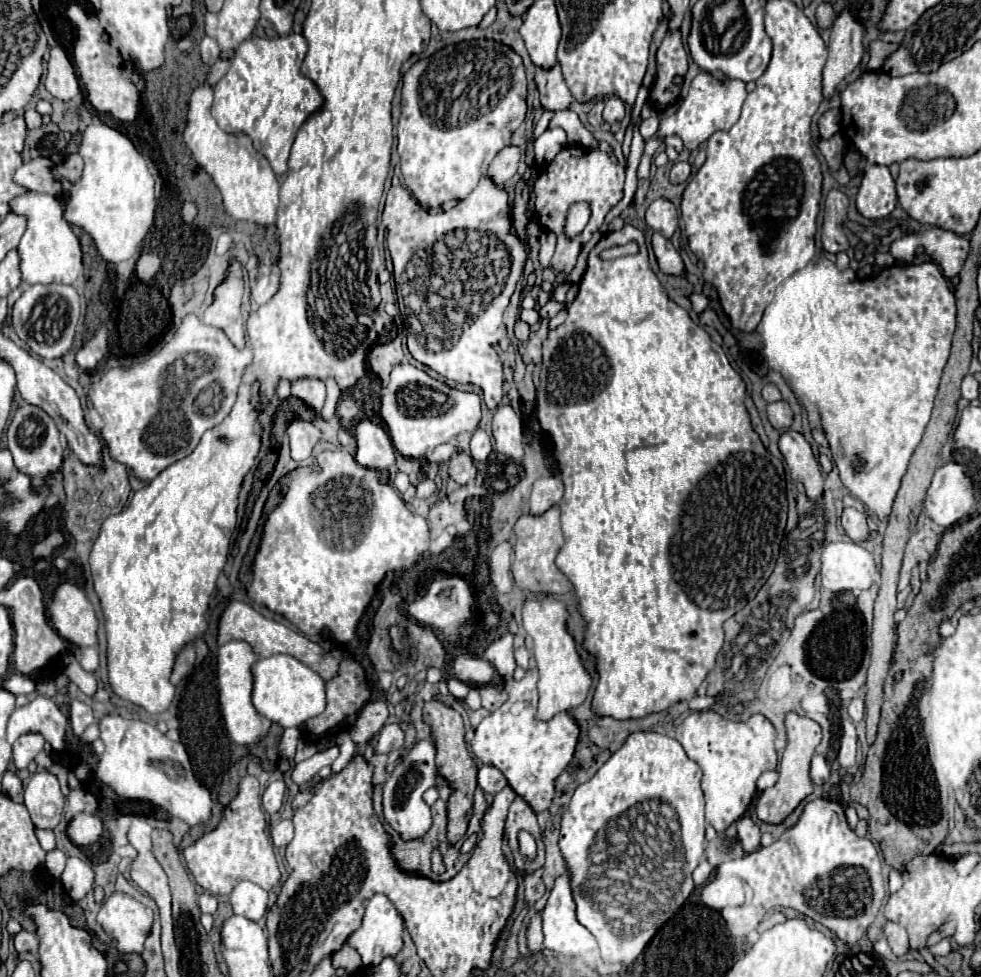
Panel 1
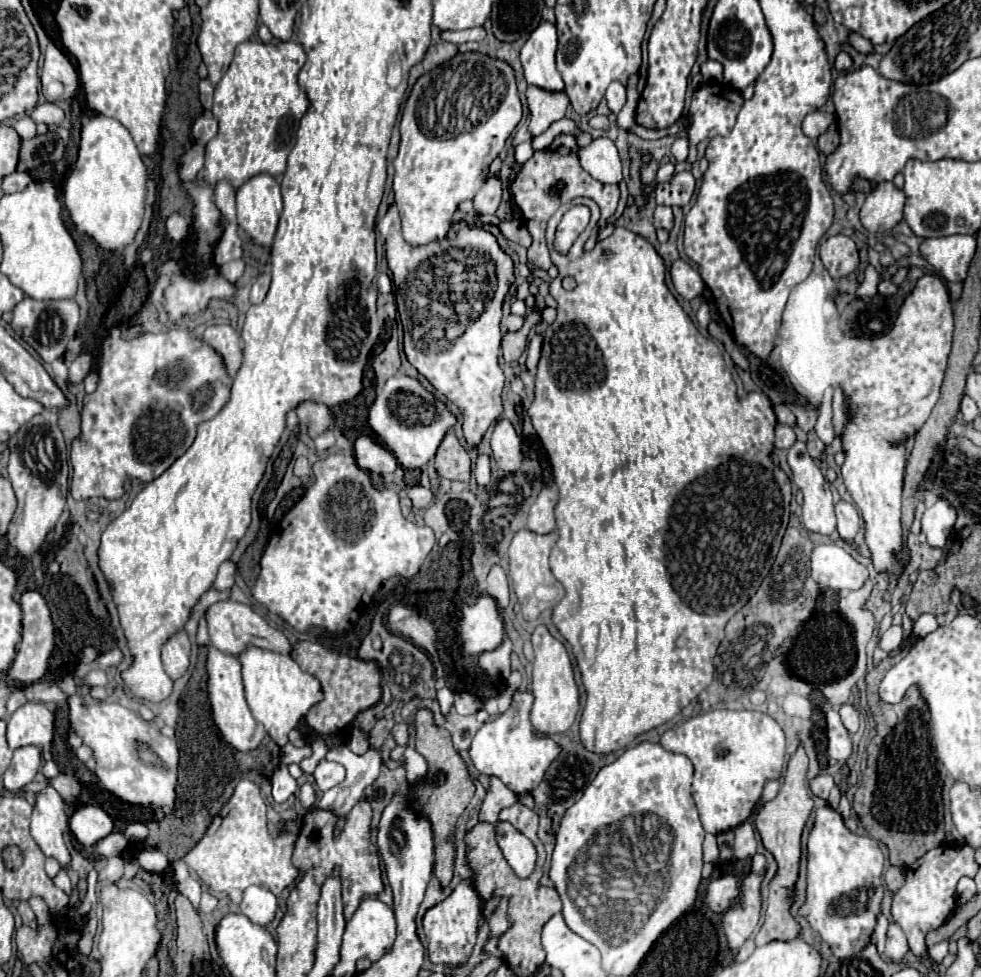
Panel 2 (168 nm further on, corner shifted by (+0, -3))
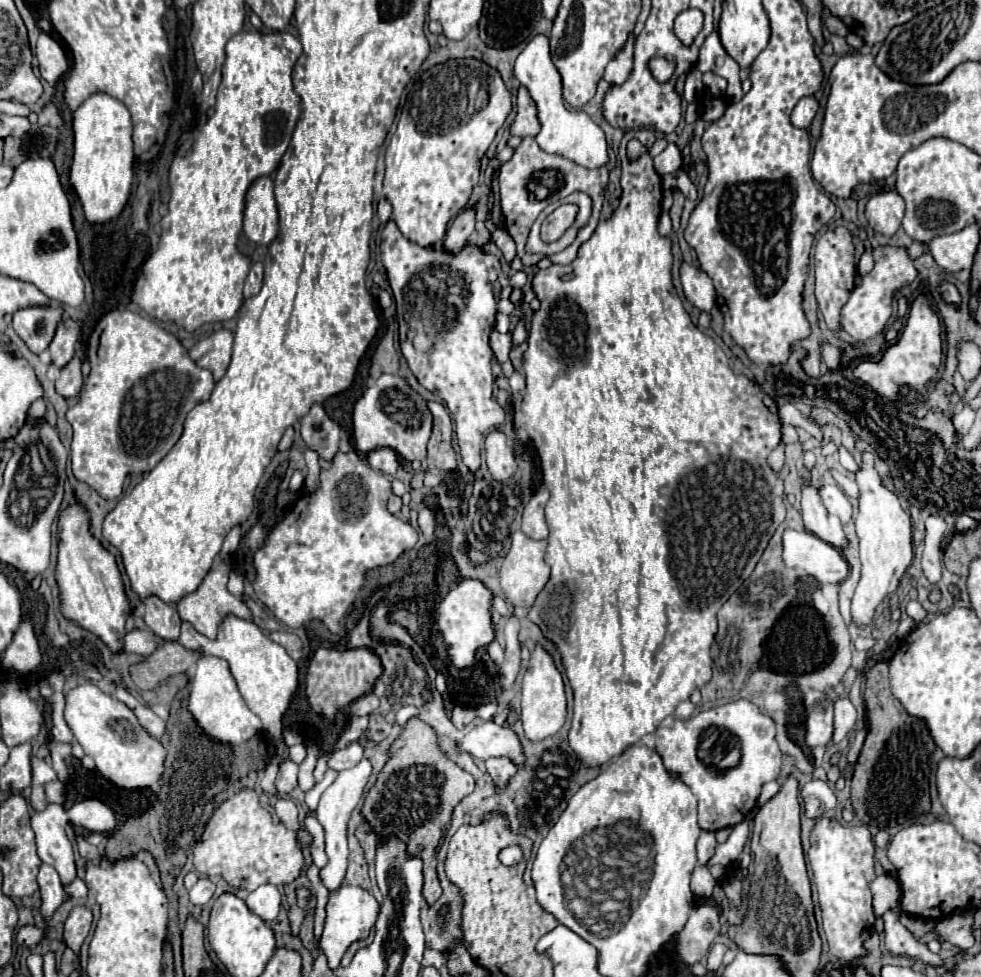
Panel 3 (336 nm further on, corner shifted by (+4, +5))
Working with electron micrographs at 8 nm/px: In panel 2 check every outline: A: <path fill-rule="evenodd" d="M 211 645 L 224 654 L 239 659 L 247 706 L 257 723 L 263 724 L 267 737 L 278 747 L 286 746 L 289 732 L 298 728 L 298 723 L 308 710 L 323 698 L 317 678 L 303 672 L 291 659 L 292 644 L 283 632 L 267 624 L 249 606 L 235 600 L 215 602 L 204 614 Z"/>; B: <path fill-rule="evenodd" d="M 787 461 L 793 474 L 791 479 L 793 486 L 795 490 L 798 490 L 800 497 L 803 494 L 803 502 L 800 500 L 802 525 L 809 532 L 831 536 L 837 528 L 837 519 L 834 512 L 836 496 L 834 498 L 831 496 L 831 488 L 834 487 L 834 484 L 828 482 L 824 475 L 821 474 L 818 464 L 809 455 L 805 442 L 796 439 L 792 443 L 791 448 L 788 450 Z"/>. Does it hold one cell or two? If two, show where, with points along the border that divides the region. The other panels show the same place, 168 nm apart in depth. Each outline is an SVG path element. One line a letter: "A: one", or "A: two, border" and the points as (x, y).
A: two, border (289, 655), (250, 644), (236, 657)
B: one

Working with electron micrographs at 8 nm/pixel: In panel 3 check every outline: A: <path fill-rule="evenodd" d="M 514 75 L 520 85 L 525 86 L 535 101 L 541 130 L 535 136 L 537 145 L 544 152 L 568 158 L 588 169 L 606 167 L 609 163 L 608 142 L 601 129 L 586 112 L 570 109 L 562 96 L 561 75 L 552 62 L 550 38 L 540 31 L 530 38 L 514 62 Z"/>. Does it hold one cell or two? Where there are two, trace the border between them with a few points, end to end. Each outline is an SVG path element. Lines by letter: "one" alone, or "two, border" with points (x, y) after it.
A: one

